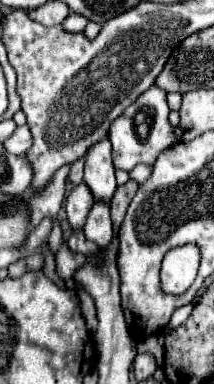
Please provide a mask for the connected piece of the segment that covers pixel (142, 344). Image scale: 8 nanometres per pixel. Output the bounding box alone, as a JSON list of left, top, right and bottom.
[137,333,164,368]

